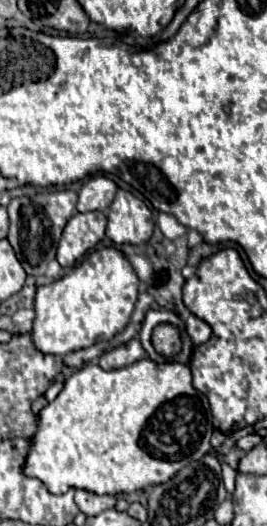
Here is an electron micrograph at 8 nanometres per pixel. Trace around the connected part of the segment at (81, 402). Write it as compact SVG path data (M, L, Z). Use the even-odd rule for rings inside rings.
M141 359L129 367L121 367L121 369L113 369L113 371L103 371L99 365L95 363L89 363L85 365L83 369L75 371L67 381L65 381L65 389L57 395L55 401L47 403L39 415L37 415L37 431L35 435L31 437L31 445L29 445L29 453L27 453L27 459L23 463L23 473L27 477L35 477L39 481L45 483L45 487L59 495L59 493L67 493L69 487L75 487L75 489L85 489L85 491L91 491L91 493L97 493L97 495L103 495L103 493L111 493L111 495L121 495L121 493L133 493L133 491L139 491L139 489L145 489L149 485L155 485L155 483L161 483L161 481L169 481L169 477L173 477L177 471L181 471L185 465L189 465L191 461L197 461L201 459L203 455L207 455L213 447L209 443L213 435L213 423L211 423L211 411L209 411L209 403L205 399L203 393L197 393L195 387L193 387L193 381L191 381L191 371L187 365L183 363L153 363L151 359ZM187 425L193 435L191 437L181 437L179 439L173 439L171 443L163 443L161 435L163 433L169 433L171 437L175 437L175 431L179 427Z

